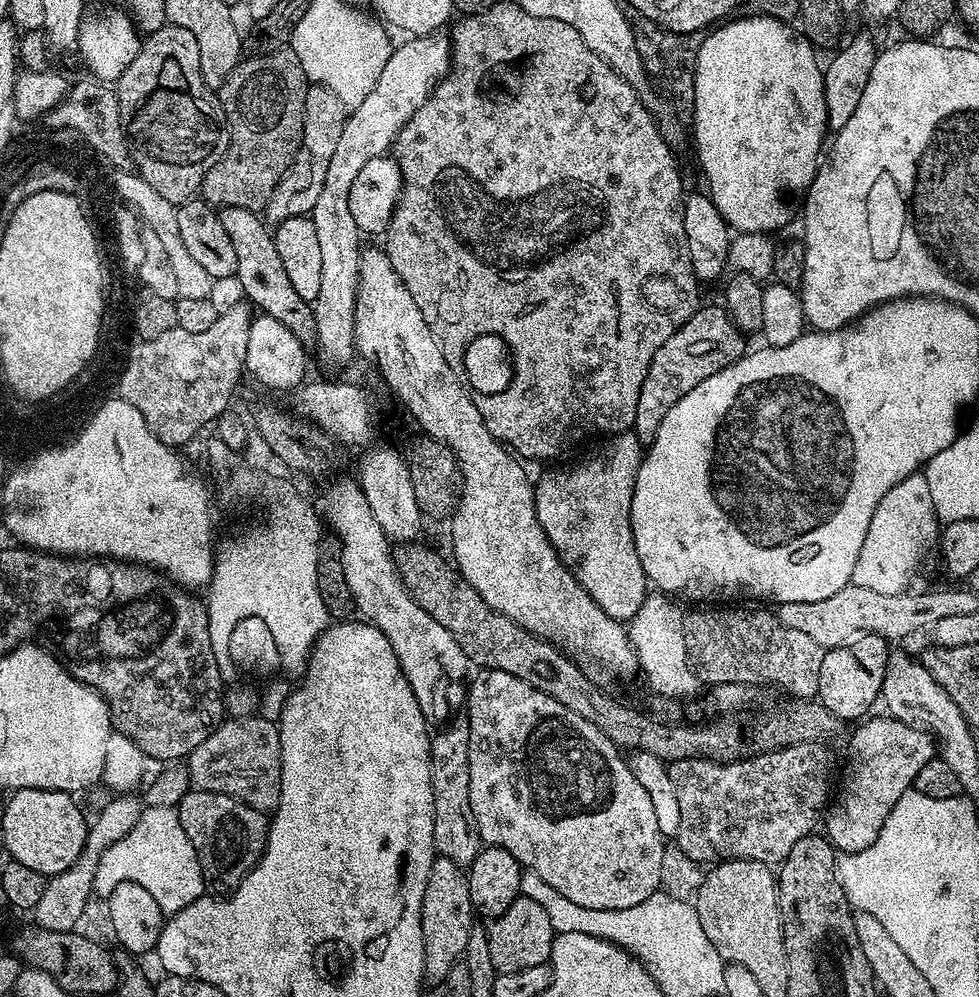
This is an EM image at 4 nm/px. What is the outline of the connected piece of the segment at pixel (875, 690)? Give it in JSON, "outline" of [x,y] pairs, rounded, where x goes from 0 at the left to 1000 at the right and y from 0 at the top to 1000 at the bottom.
{"outline":[[[877,638],[859,650],[847,650],[840,660],[834,698],[844,712],[861,724],[878,724],[897,706],[903,693],[903,677],[909,657],[908,643],[901,638]]]}

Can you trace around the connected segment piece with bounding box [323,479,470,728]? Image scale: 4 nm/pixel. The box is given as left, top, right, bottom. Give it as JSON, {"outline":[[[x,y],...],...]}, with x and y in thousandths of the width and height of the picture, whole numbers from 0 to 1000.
{"outline":[[[363,480],[360,481],[347,481],[343,486],[340,487],[339,490],[335,493],[335,511],[332,512],[330,521],[333,523],[335,521],[335,526],[338,533],[343,537],[347,542],[347,551],[349,552],[349,572],[352,573],[352,581],[353,585],[356,586],[358,596],[360,597],[360,605],[361,609],[371,617],[369,618],[373,623],[383,627],[384,630],[390,632],[392,639],[395,640],[396,643],[399,644],[399,650],[403,654],[403,658],[408,662],[409,670],[412,673],[412,676],[417,684],[419,684],[419,688],[421,693],[423,693],[424,702],[428,706],[428,711],[431,712],[431,716],[433,718],[433,722],[443,730],[450,729],[453,725],[455,725],[460,719],[460,706],[458,704],[458,696],[460,694],[460,682],[466,682],[468,680],[472,680],[476,676],[476,672],[480,670],[479,662],[470,650],[468,644],[466,644],[465,640],[462,639],[460,633],[458,633],[453,627],[450,627],[444,620],[441,619],[440,616],[437,616],[432,610],[424,604],[423,600],[418,595],[416,589],[414,588],[411,579],[409,577],[408,569],[403,564],[402,558],[400,562],[400,558],[396,555],[396,549],[398,549],[398,543],[395,538],[392,537],[392,533],[390,532],[390,528],[386,528],[386,524],[382,520],[382,512],[378,512],[378,504],[374,504],[374,495],[370,495],[370,491],[368,490],[367,484]]]}

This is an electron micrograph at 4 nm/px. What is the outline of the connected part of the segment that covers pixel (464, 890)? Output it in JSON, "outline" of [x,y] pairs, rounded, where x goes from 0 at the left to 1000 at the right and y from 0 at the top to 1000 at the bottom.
{"outline":[[[446,858],[439,869],[435,897],[431,901],[431,937],[433,938],[433,978],[438,984],[453,984],[473,960],[478,939],[484,930],[484,912],[480,901],[478,876],[460,861]]]}

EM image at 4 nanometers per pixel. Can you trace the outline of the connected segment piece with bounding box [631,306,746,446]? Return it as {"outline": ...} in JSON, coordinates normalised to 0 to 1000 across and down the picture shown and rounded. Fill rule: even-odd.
{"outline":[[[716,307],[694,331],[676,343],[676,347],[672,347],[668,359],[664,359],[664,371],[660,371],[660,379],[656,379],[656,391],[652,391],[652,411],[648,411],[645,428],[655,445],[661,447],[670,442],[680,415],[684,415],[691,404],[705,395],[713,383],[733,375],[733,371],[742,371],[742,367],[760,358],[760,340],[761,334],[753,329],[742,308]]]}

